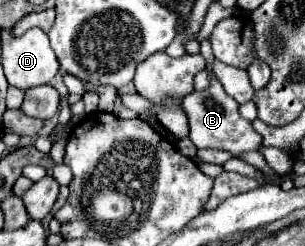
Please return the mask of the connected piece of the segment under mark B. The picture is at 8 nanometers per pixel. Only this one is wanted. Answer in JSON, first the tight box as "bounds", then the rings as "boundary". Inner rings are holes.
{"bounds":[183,76,261,158],"boundary":[[[213,76],[213,82],[209,90],[205,92],[193,92],[185,96],[183,100],[183,110],[189,118],[189,128],[191,128],[191,140],[197,148],[213,148],[213,150],[225,150],[231,154],[231,158],[241,158],[245,152],[253,152],[261,148],[261,134],[257,134],[251,126],[249,120],[245,120],[239,114],[239,104],[235,98],[225,94],[223,86],[217,82]]]}

